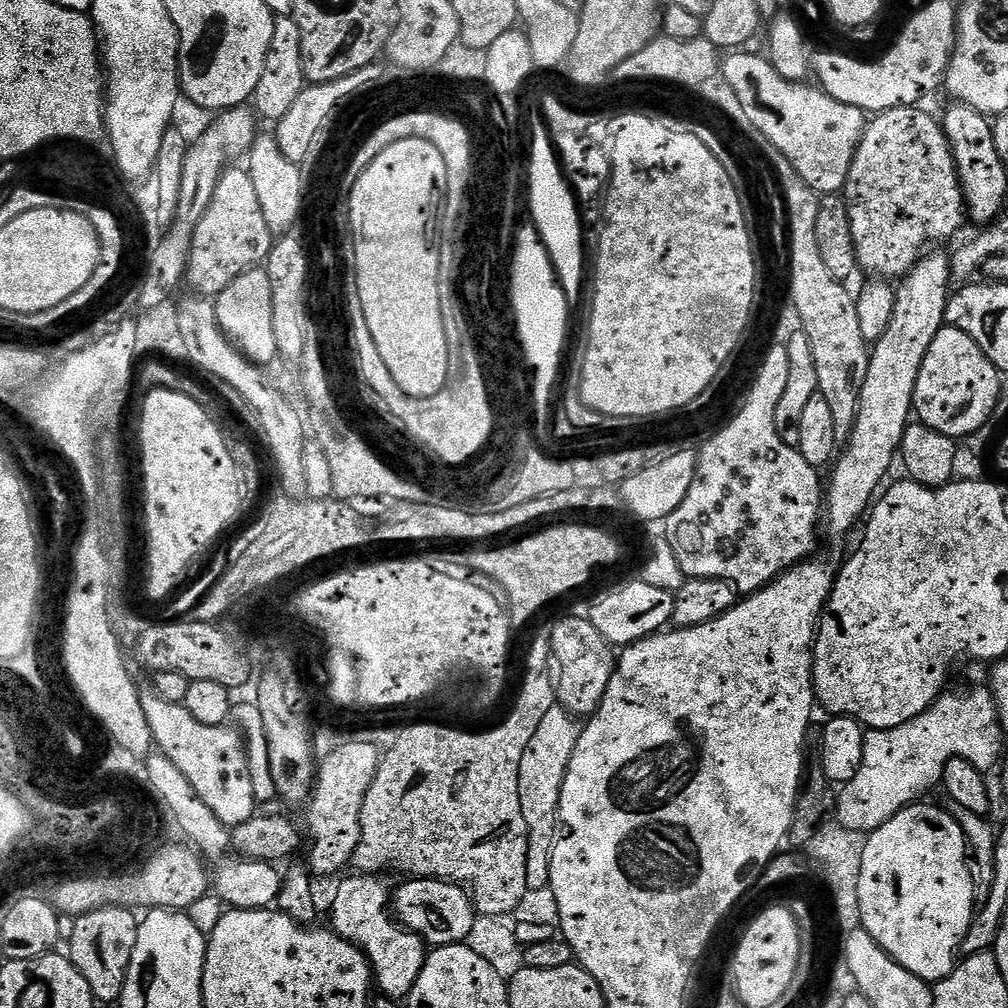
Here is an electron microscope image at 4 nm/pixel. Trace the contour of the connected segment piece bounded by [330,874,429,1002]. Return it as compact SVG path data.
M351 874L345 875L340 885L336 888L336 897L332 900L332 924L331 931L335 932L343 940L355 944L368 958L372 965L374 984L380 988L392 1000L407 1001L409 994L414 990L414 982L418 982L418 974L422 974L422 966L428 960L429 949L421 936L415 936L413 932L401 926L394 919L390 911L390 888L383 884L381 877L376 874Z

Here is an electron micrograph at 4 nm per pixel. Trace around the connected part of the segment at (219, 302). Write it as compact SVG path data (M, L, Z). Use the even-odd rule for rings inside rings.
M263 267L252 268L249 272L244 272L226 290L222 290L220 295L215 297L216 317L218 326L224 331L224 336L231 342L247 360L261 366L267 366L272 359L277 359L278 345L274 338L274 302L271 298L270 278Z

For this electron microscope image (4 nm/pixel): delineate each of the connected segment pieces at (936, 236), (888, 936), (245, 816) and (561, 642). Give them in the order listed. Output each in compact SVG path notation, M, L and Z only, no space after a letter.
M913 106L910 108L895 108L885 112L877 112L864 125L864 133L860 139L860 144L856 148L856 153L850 166L848 181L844 183L842 195L848 209L850 210L850 234L854 234L854 246L856 247L856 262L861 269L869 272L872 278L903 278L914 265L920 261L921 256L925 255L929 246L936 246L939 240L948 240L963 224L966 224L966 209L964 206L964 191L958 178L956 163L952 157L952 146L949 144L941 121L936 120L928 112L923 112L923 107Z
M928 802L908 805L898 814L894 814L894 818L890 818L890 822L886 822L881 828L876 828L873 832L867 833L864 842L862 874L858 874L858 906L860 907L861 925L864 931L870 934L870 938L874 938L874 942L878 942L878 946L882 946L882 950L886 950L886 954L890 954L890 958L894 958L903 968L910 970L910 974L929 982L945 980L956 969L960 943L968 936L974 913L978 908L978 903L976 904L976 884L972 881L971 870L968 869L968 844L970 844L969 837L965 836L962 826L952 817L951 811L944 809L943 812L940 808L931 808Z
M144 690L140 693L142 708L145 710L146 720L152 731L154 744L166 758L174 762L188 782L197 792L198 798L214 810L214 814L223 824L235 826L255 817L258 812L258 803L254 794L254 786L251 782L248 769L248 755L245 752L245 739L235 727L219 724L218 726L206 726L190 714L183 704L166 702L155 690Z
M564 616L550 631L552 660L560 667L560 676L555 681L556 698L559 707L571 712L577 718L591 717L598 710L602 698L606 694L606 686L610 686L612 671L618 663L617 653L613 645L598 634L591 619L580 616Z

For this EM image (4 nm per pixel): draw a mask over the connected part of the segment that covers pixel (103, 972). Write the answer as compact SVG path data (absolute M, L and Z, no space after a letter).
M127 906L99 908L87 912L84 916L75 917L72 937L68 940L67 955L72 965L86 978L93 997L104 1004L115 1005L120 999L130 958L134 954L134 942L138 938L136 925L138 916Z

